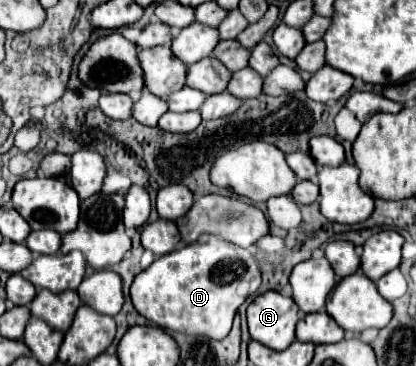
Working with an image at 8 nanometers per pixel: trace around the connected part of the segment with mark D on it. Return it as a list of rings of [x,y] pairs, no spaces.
[[[202,235],[196,243],[176,249],[174,253],[158,257],[148,269],[136,275],[130,297],[136,311],[148,321],[156,323],[166,331],[180,331],[186,335],[202,335],[210,339],[224,339],[230,333],[232,319],[238,307],[260,287],[260,267],[248,249],[236,247],[220,237]]]

